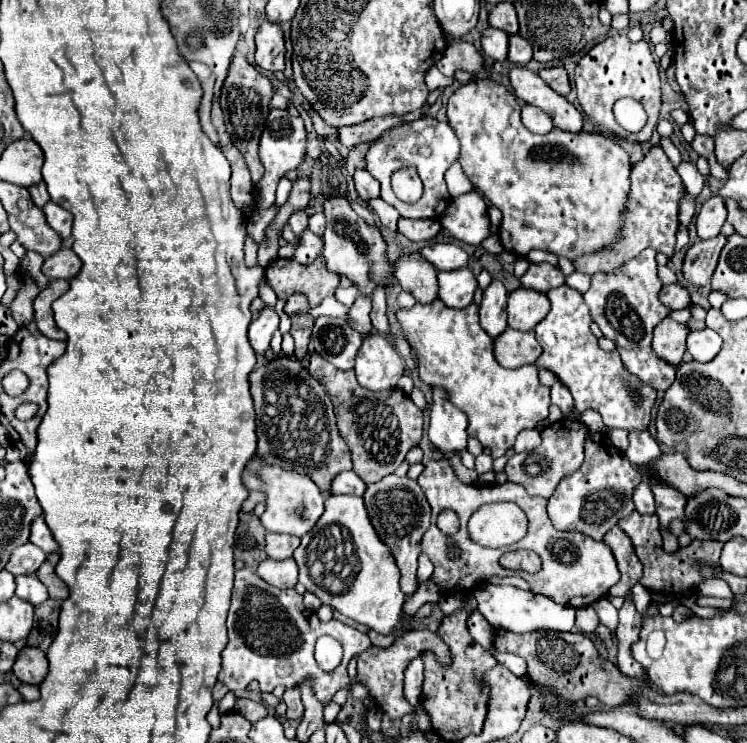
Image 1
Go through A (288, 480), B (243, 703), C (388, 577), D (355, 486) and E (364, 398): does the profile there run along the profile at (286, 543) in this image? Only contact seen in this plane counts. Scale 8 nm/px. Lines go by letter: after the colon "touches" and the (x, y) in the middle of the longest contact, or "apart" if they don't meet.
A: touches (283, 533)
B: apart
C: touches (296, 547)
D: apart
E: apart

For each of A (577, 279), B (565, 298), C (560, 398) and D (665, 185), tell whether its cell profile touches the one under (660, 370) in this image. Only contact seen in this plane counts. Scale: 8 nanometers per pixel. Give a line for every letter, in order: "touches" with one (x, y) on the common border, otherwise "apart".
A: touches (590, 285)
B: touches (631, 374)
C: apart
D: touches (625, 262)

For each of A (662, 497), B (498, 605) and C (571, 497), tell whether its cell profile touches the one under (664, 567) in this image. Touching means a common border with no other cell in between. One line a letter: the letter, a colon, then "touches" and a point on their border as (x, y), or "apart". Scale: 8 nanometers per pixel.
A: touches (659, 521)
B: apart
C: touches (623, 517)

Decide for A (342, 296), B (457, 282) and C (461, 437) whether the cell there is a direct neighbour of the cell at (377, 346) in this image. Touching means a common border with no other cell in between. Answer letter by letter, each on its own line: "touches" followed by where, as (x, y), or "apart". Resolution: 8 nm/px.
A: apart
B: apart
C: apart

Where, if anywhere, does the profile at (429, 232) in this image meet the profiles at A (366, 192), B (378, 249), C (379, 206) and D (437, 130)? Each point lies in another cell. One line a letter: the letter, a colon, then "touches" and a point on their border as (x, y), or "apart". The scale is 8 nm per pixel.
A: apart
B: apart
C: touches (397, 225)
D: touches (419, 218)

